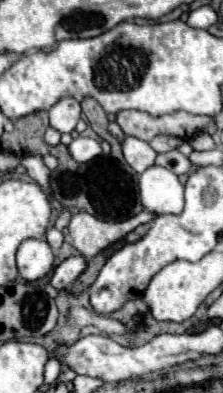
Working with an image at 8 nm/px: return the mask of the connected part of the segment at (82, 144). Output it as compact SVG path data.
M86 136L74 138L72 144L68 146L68 150L76 162L90 162L102 154L100 144L94 138L86 138Z

